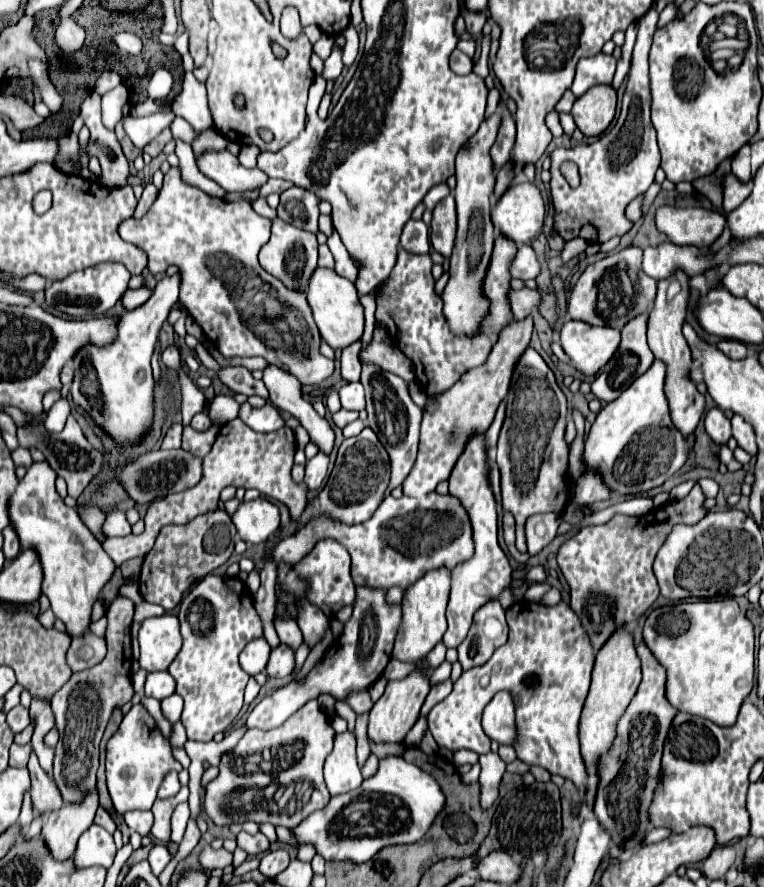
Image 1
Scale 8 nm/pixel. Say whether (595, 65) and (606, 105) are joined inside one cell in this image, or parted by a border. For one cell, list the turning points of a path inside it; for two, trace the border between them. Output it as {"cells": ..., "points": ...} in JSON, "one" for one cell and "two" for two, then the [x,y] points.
{"cells":"two","points":[[576,97],[582,96],[582,94],[585,94],[588,90],[591,90],[594,86],[612,85]]}

